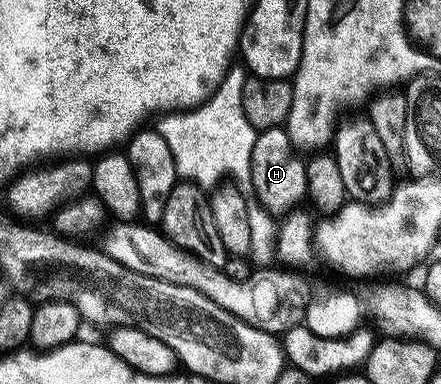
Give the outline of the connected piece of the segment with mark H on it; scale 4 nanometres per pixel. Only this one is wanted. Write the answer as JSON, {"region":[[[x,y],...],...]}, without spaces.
{"region":[[[283,126],[266,127],[257,134],[254,149],[250,149],[250,177],[248,183],[256,194],[255,202],[273,217],[284,217],[295,212],[307,193],[305,160],[294,150]]]}

